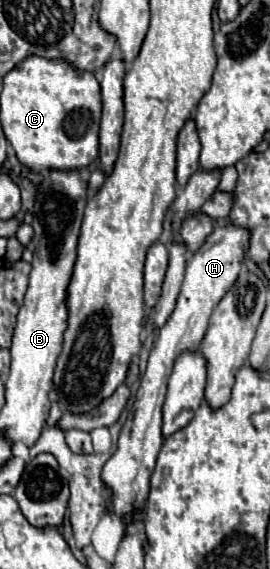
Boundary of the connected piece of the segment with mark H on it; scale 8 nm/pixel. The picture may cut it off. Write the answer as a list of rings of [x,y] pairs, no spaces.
[[[223,224],[213,230],[213,234],[207,238],[207,242],[201,246],[201,250],[193,254],[191,262],[185,268],[185,280],[181,286],[181,294],[177,298],[177,306],[175,306],[171,318],[167,320],[167,324],[159,330],[159,338],[151,350],[147,370],[141,376],[141,386],[137,390],[135,404],[121,430],[117,450],[107,460],[107,464],[103,466],[103,472],[101,472],[101,478],[107,486],[111,510],[115,510],[121,518],[127,516],[129,512],[145,506],[145,500],[149,494],[149,476],[155,468],[155,460],[157,460],[157,454],[163,444],[161,408],[165,402],[167,382],[171,376],[173,362],[183,350],[187,350],[187,348],[197,350],[201,338],[205,336],[213,308],[237,280],[237,274],[239,274],[239,268],[243,262],[243,254],[247,248],[247,240],[249,240],[247,230],[237,228],[233,224]]]

